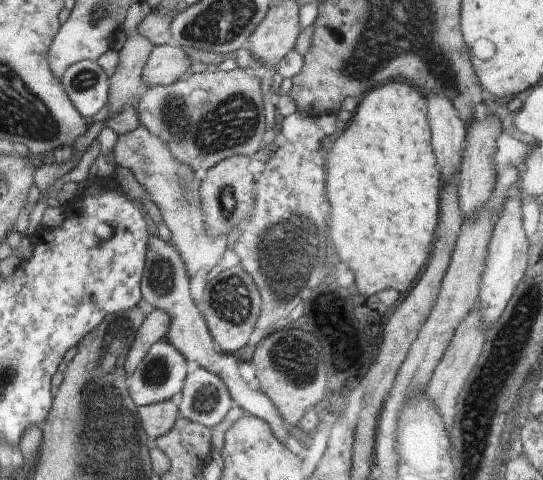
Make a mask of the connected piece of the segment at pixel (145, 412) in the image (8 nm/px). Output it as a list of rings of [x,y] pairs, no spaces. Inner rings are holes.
[[[171,399],[154,405],[138,407],[138,417],[143,430],[151,440],[166,435],[179,417],[178,406]]]

